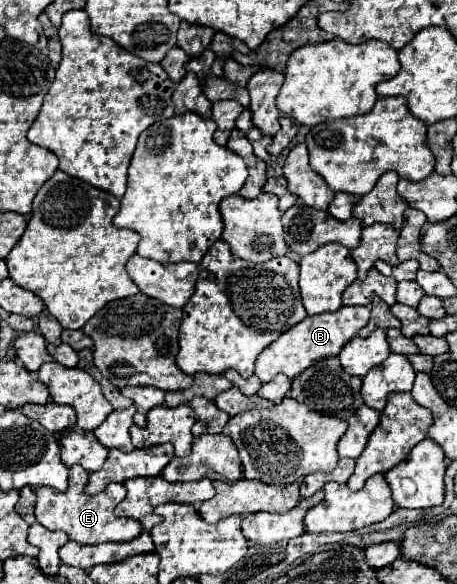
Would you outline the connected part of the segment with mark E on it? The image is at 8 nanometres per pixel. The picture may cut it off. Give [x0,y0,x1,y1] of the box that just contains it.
[35,464,143,544]

